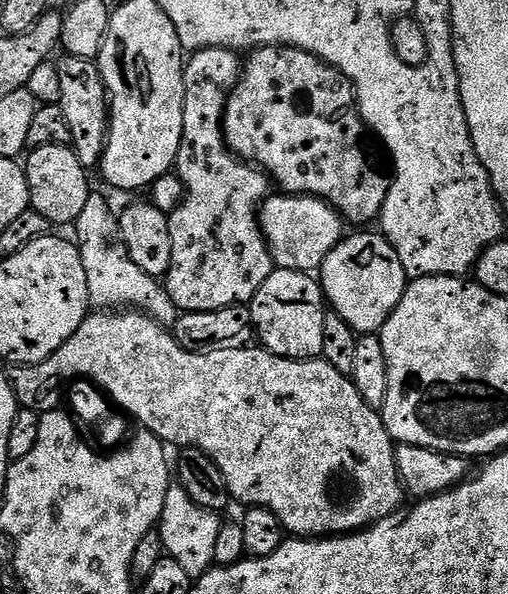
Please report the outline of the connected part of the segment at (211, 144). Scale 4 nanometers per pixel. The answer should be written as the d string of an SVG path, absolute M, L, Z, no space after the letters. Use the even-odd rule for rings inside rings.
M209 47L196 49L183 66L185 79L185 115L181 131L181 147L177 151L174 172L178 173L185 190L181 204L168 216L169 240L173 242L173 263L165 284L175 306L183 313L217 311L230 305L247 305L257 295L261 283L276 268L275 260L259 226L261 203L269 196L268 174L262 169L240 161L227 146L223 134L223 116L227 96L235 89L241 72L241 57L236 50Z

